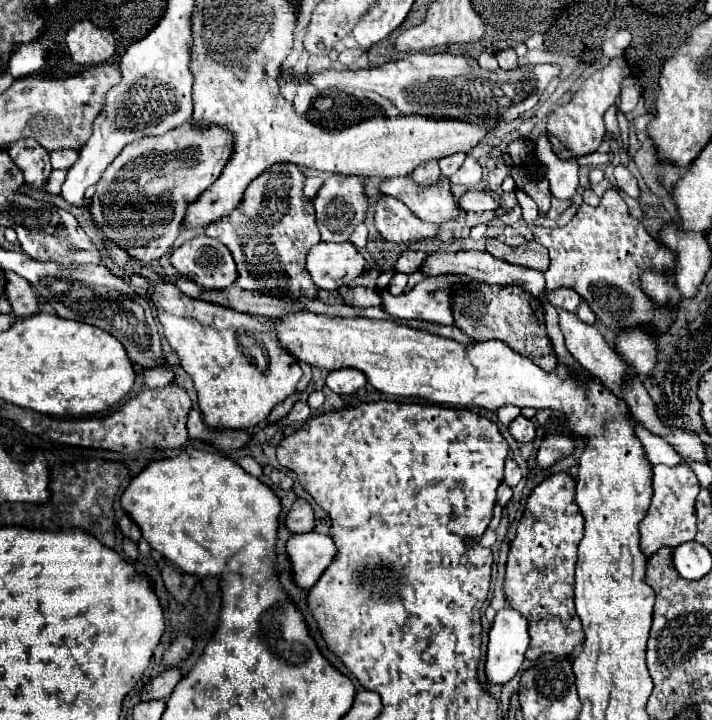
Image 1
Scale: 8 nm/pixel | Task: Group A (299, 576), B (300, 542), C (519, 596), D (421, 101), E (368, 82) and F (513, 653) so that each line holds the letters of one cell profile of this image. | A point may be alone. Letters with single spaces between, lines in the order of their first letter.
A B
C
D E
F

